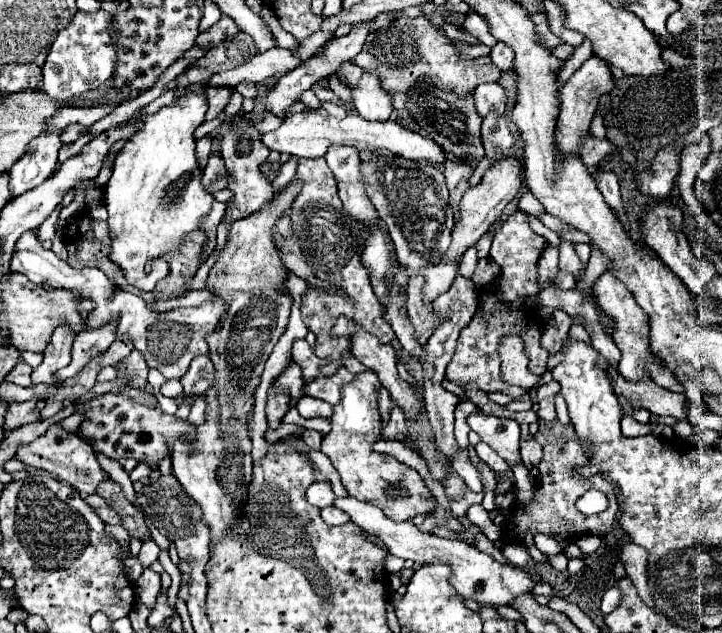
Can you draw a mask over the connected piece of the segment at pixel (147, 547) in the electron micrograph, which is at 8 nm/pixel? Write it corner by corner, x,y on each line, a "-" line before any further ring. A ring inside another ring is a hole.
145,538
141,544
141,550
139,550
139,560
141,560
143,568
149,568
157,560
157,556
159,556
159,546
153,540

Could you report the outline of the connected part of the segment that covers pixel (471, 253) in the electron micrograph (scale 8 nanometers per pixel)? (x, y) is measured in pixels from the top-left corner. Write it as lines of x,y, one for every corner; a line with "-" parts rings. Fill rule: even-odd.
469,248
463,255
459,268
459,273
465,278
469,279
470,275
474,274
477,260
477,250
475,248

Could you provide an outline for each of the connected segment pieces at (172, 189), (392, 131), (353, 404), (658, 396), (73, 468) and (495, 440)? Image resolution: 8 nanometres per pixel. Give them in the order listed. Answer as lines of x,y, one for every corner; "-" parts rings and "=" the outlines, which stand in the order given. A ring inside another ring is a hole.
205,94
181,96
171,108
161,108
159,112
145,116
145,126
135,132
125,148
115,158
113,174
105,186
105,208
109,212
109,260
115,262
123,272
127,282
137,282
137,290
151,292
163,272
159,266
151,266
155,258
175,252
181,246
185,234
199,230
205,214
209,214
215,196
201,186
201,168
195,158
195,138
193,132
205,122
207,100
=
303,110
303,112
287,116
275,132
263,134
261,140
269,150
277,150
277,152
285,152
291,156
301,156
301,158
319,158
319,156
325,156
331,144
347,144
347,146
355,146
357,150
381,150
383,148
407,160
427,160
431,164
441,164
447,158
457,160
453,154
443,152
439,144
435,144
431,138
421,136
419,132
409,132
393,120
369,122
361,118
359,114
347,114
347,118
337,120
335,116
323,116
319,112
=
373,370
359,372
359,374
355,374
353,382
343,384
341,402
333,406
333,416
329,418
331,432
323,436
321,452
331,460
331,464
339,472
341,482
343,482
349,496
363,500
363,502
369,502
373,506
379,506
385,512
385,516
395,520
395,522
405,522
417,514
431,514
435,510
435,506
433,506
433,500
429,498
427,486
425,486
425,482
417,470
413,470
411,466
399,462
397,458
393,458
389,454
379,454
373,450
373,444
377,440
381,440
381,428
383,428
381,416
379,416
379,396
377,396
379,390
381,390
381,380
=
621,374
613,376
613,390
615,394
627,400
641,400
643,406
657,416
673,416
677,420
687,420
689,412
685,408
685,396
663,390
651,380
641,380
637,384
627,382
=
51,424
51,428
35,442
21,446
15,456
17,456
17,460
25,462
27,466
35,466
35,468
43,468
47,472
53,472
59,480
71,484
73,488
77,488
79,492
85,492
85,494
95,492
97,484
111,480
111,476
99,466
93,448
85,440
81,440
77,434
67,434
57,424
=
469,414
467,424
471,430
475,430
485,444
489,444
501,458
505,458
509,464
521,462
519,456
519,424
515,420
497,418
493,414

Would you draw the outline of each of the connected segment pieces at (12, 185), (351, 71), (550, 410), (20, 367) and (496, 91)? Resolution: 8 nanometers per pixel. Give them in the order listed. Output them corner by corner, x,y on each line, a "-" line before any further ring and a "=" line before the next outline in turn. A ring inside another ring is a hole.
49,130
47,134
39,136
33,140
29,152
13,164
9,170
9,192
13,198
45,182
55,172
57,152
63,146
59,134
59,130
=
347,60
341,64
341,68
337,68
335,76
345,82
349,88
353,88
353,84
357,84
357,80
363,76
363,70
353,62
353,60
=
545,398
545,400
539,400
539,410
537,410
537,416
541,420
555,420
555,406
553,406
553,398
=
19,362
19,364
11,370
11,374
9,374
7,382
19,384
19,386
29,386
29,384
31,384
31,372
33,372
33,368
31,368
29,364
=
485,82
475,88
475,108
479,116
487,116
491,108
497,108
499,112
505,110
505,90
499,82

